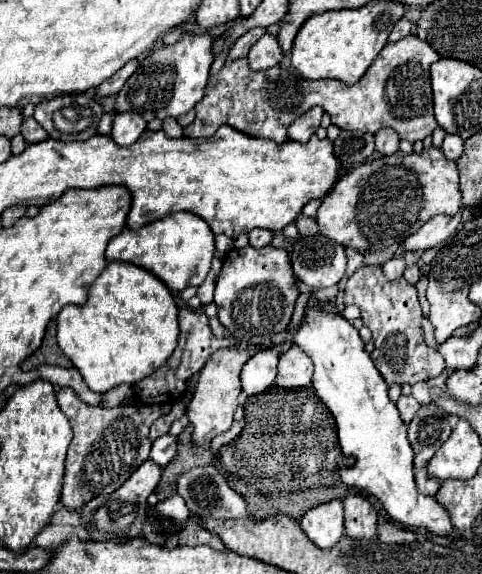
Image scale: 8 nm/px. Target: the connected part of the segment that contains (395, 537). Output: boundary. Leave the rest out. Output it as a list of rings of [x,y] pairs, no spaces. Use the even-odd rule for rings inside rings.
[[[381,516],[379,524],[377,524],[377,532],[379,532],[379,540],[385,544],[403,544],[403,542],[411,542],[415,540],[415,534],[395,522],[391,522],[389,518]]]

